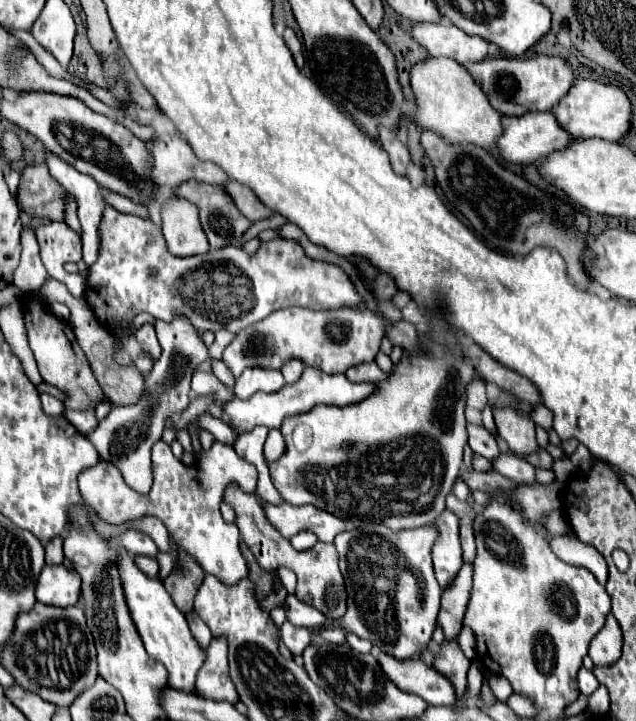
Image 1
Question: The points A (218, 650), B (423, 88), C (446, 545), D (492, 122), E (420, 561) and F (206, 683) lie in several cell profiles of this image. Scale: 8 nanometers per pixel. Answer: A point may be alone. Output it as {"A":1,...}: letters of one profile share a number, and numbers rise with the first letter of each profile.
{"A":1,"B":2,"C":3,"D":2,"E":4,"F":1}

